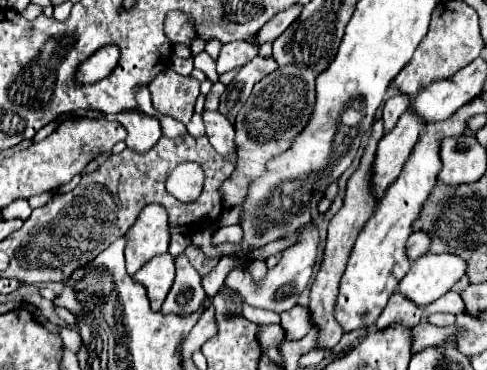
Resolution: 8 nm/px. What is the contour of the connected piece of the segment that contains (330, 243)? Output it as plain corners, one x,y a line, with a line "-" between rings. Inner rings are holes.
378,119
374,121
372,125
372,133
370,133
370,141
364,149
364,155
362,155
362,163
360,163
360,169
348,179
348,187
346,187
346,197
344,197
344,207
336,213
336,217
330,221
328,225
328,237
326,237
326,245
324,245
324,259
320,263
320,269
316,273
316,279
314,279
314,285
310,289
310,303
308,303
308,311
310,311
310,323
312,327
318,329
318,341
316,341
316,347
318,349
326,349
330,351
338,341
340,337
344,335
344,331
340,329
340,325
336,323
334,319
334,301
336,301
336,293
338,293
338,283
344,275
344,269
346,269
346,263
348,263
348,257
350,257
350,251
354,247
354,241
360,233
360,229
364,227
364,223
370,219
370,215
374,213
376,209
376,199
370,191
370,171
372,171
372,157
376,153
376,145
378,141
382,139
382,133
384,133
384,121

